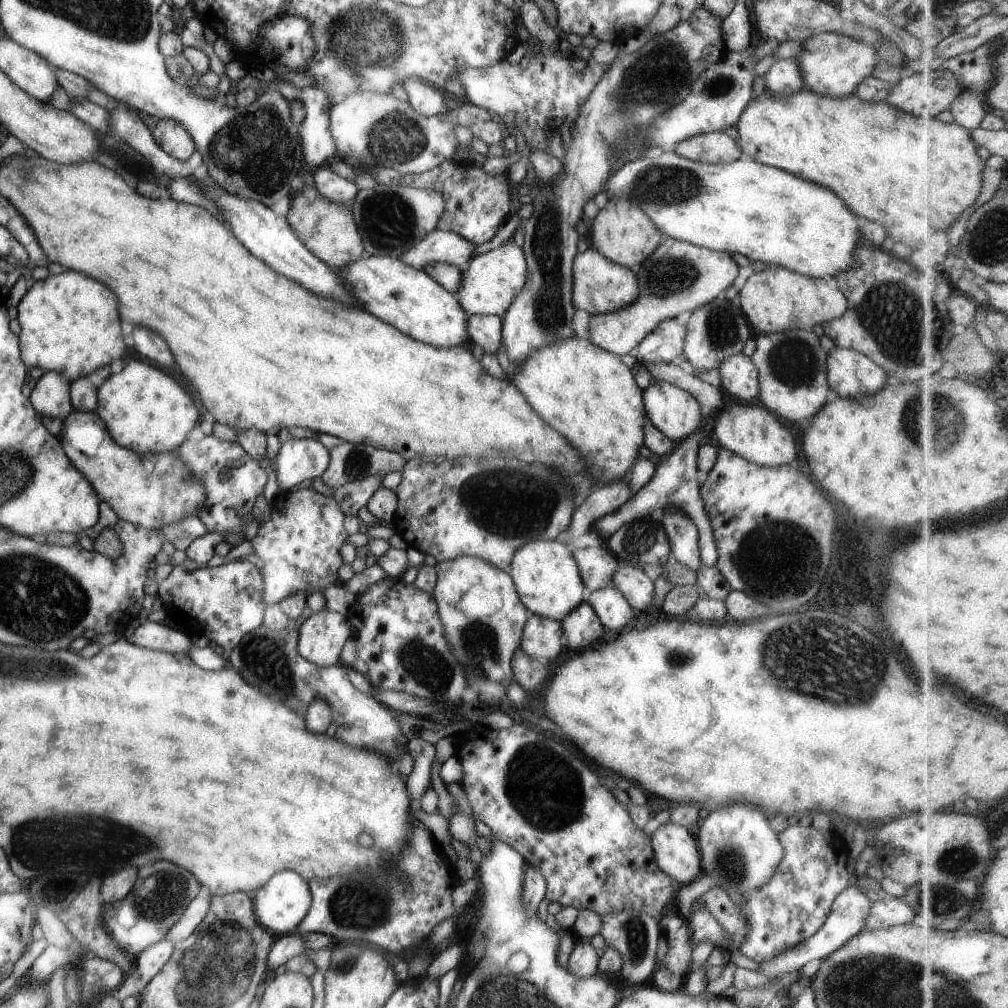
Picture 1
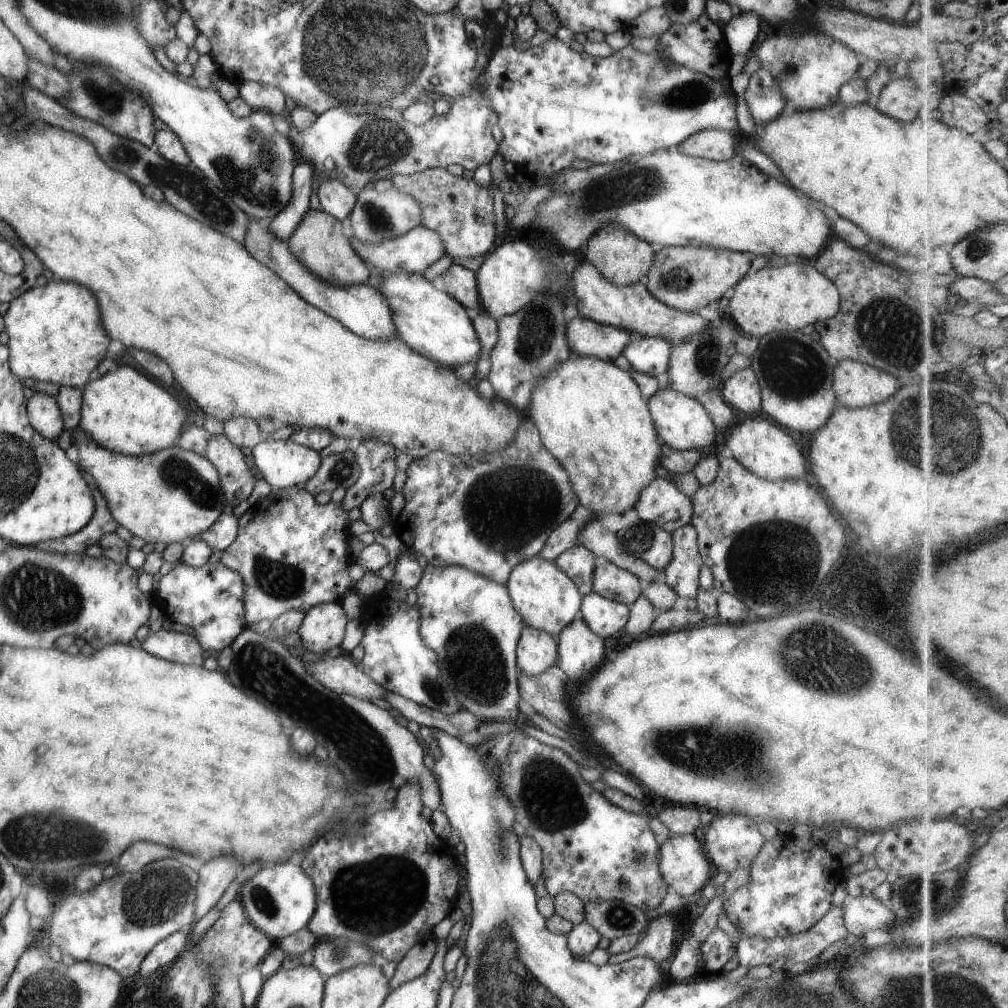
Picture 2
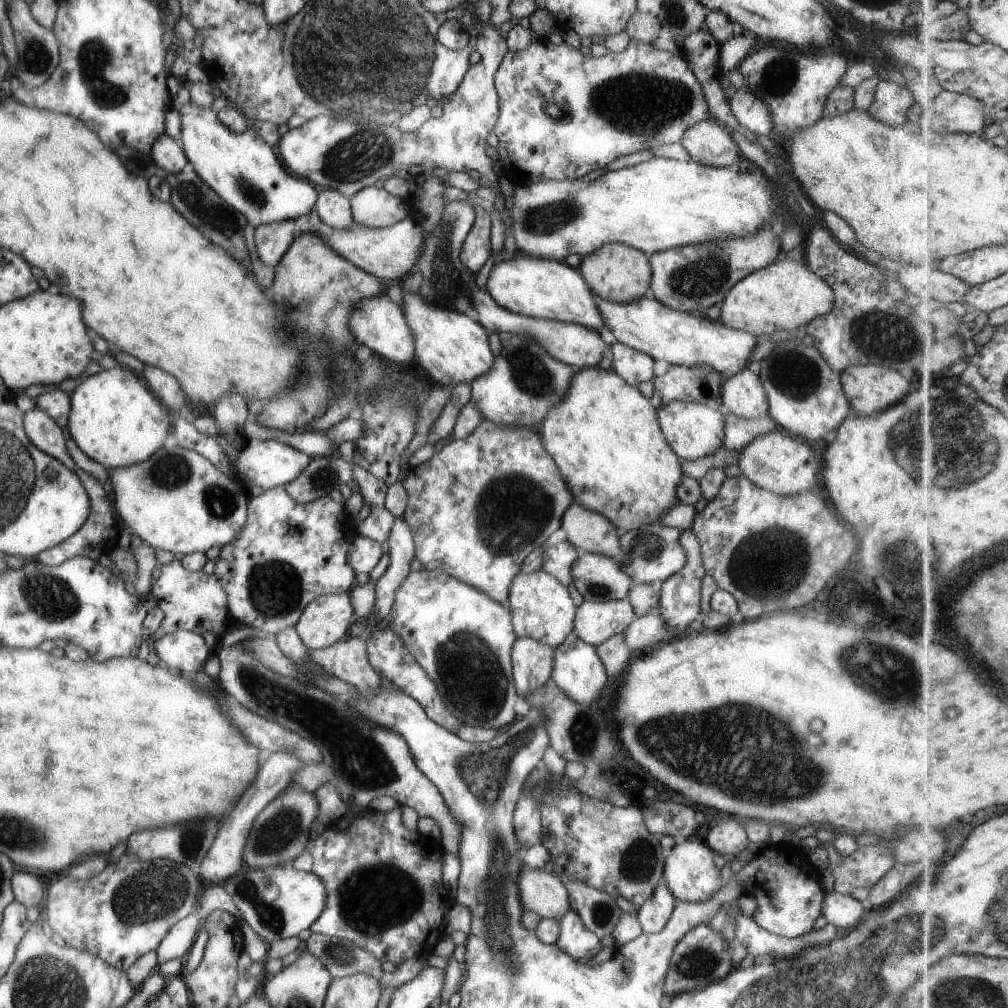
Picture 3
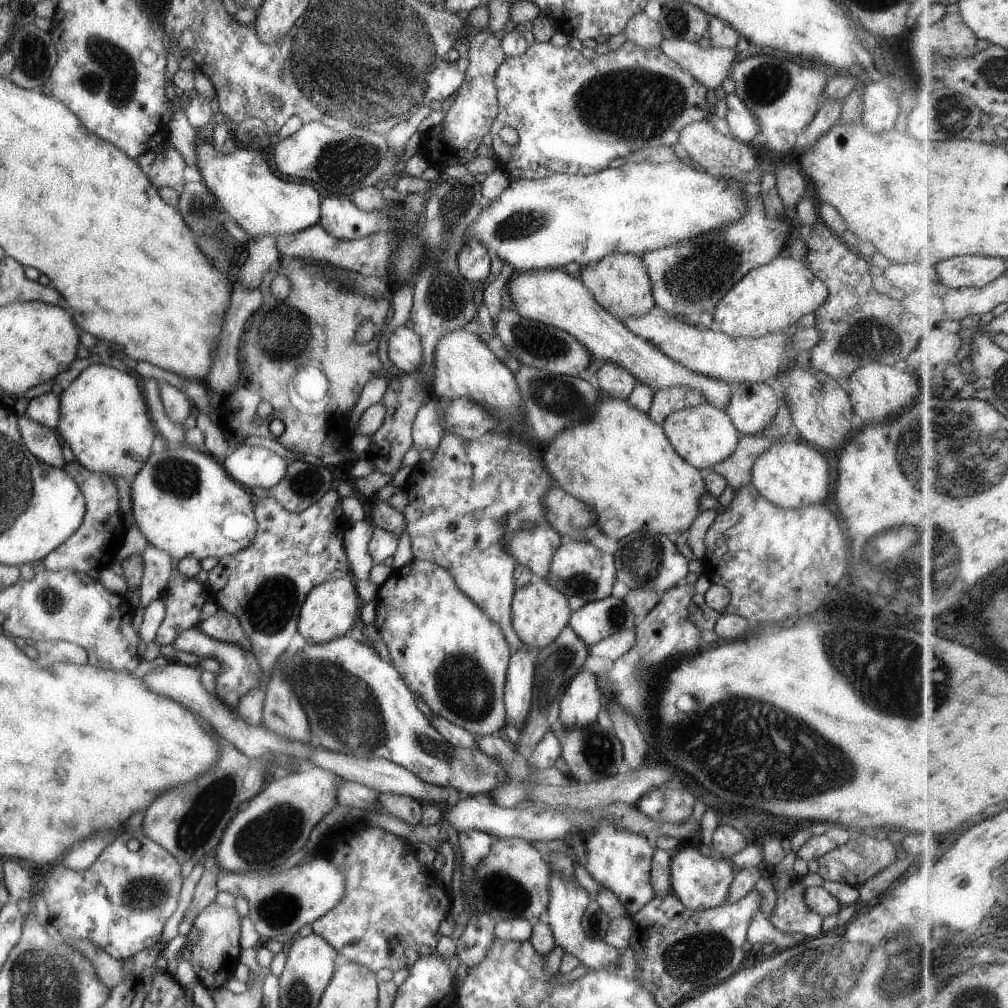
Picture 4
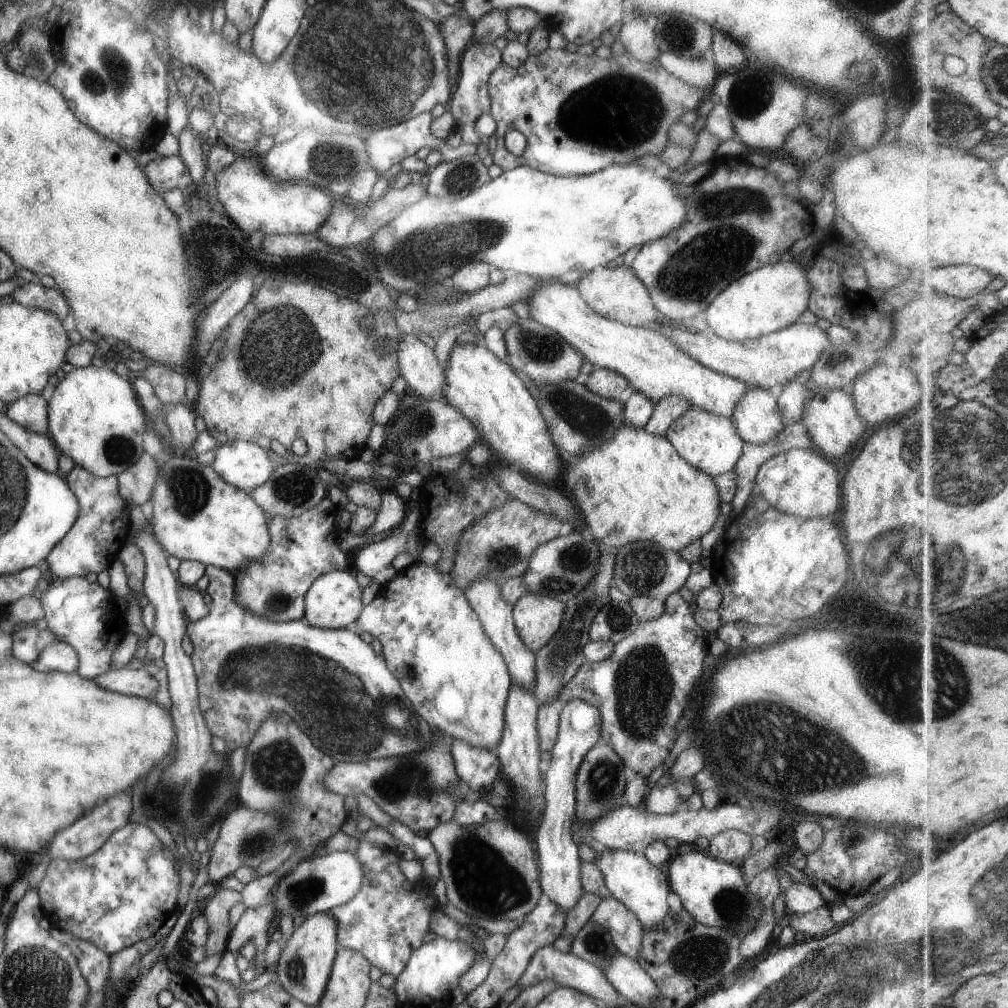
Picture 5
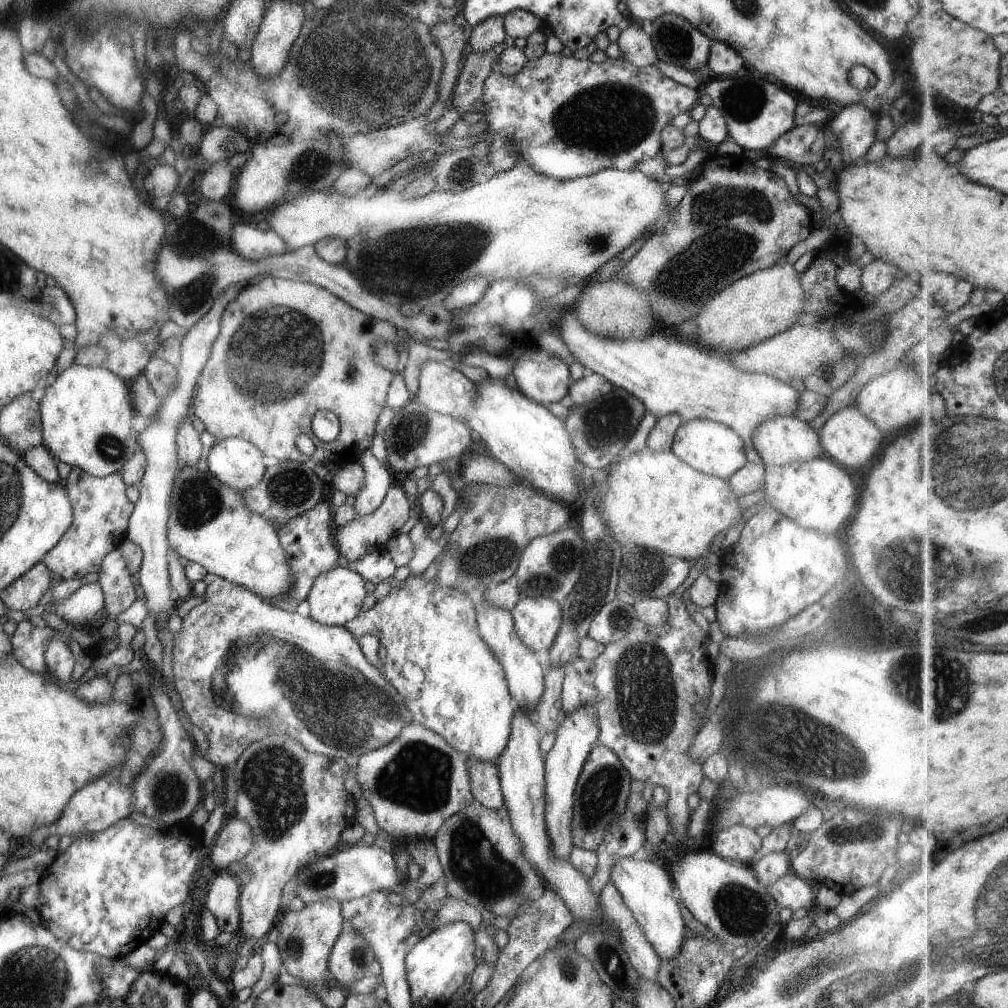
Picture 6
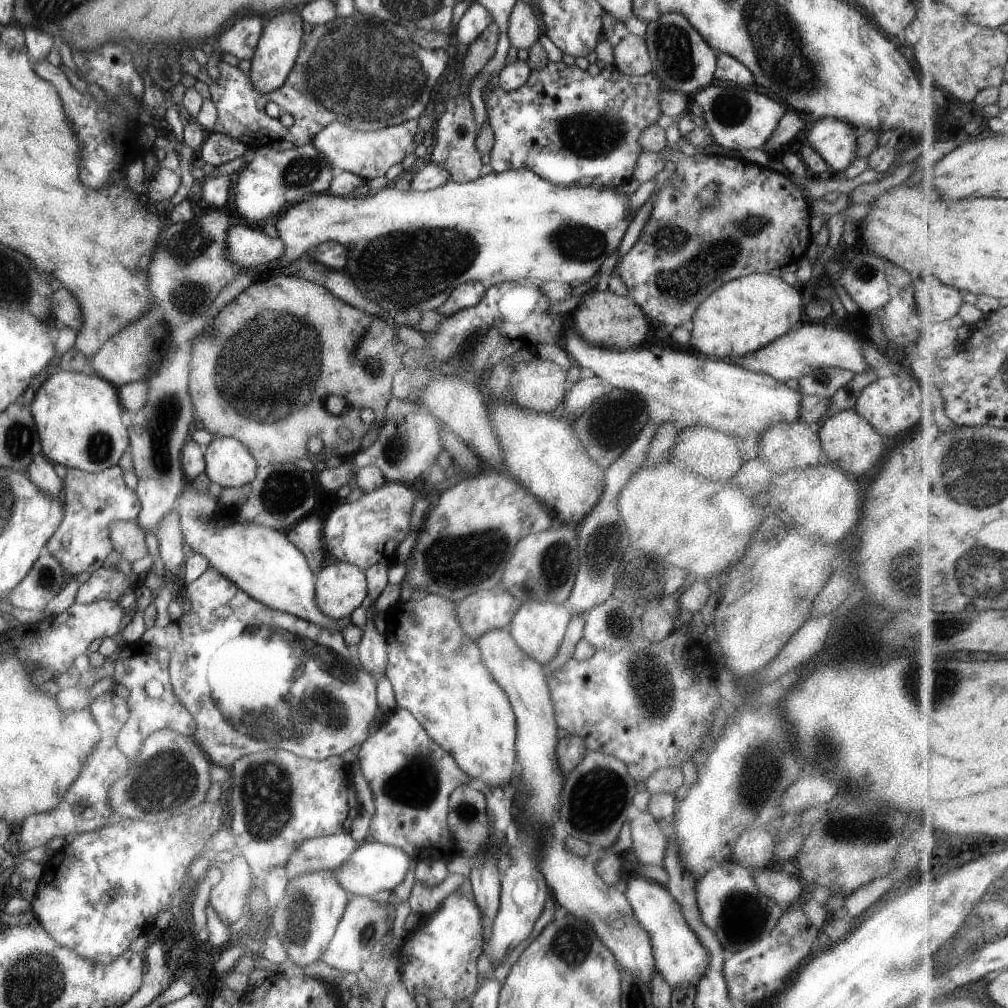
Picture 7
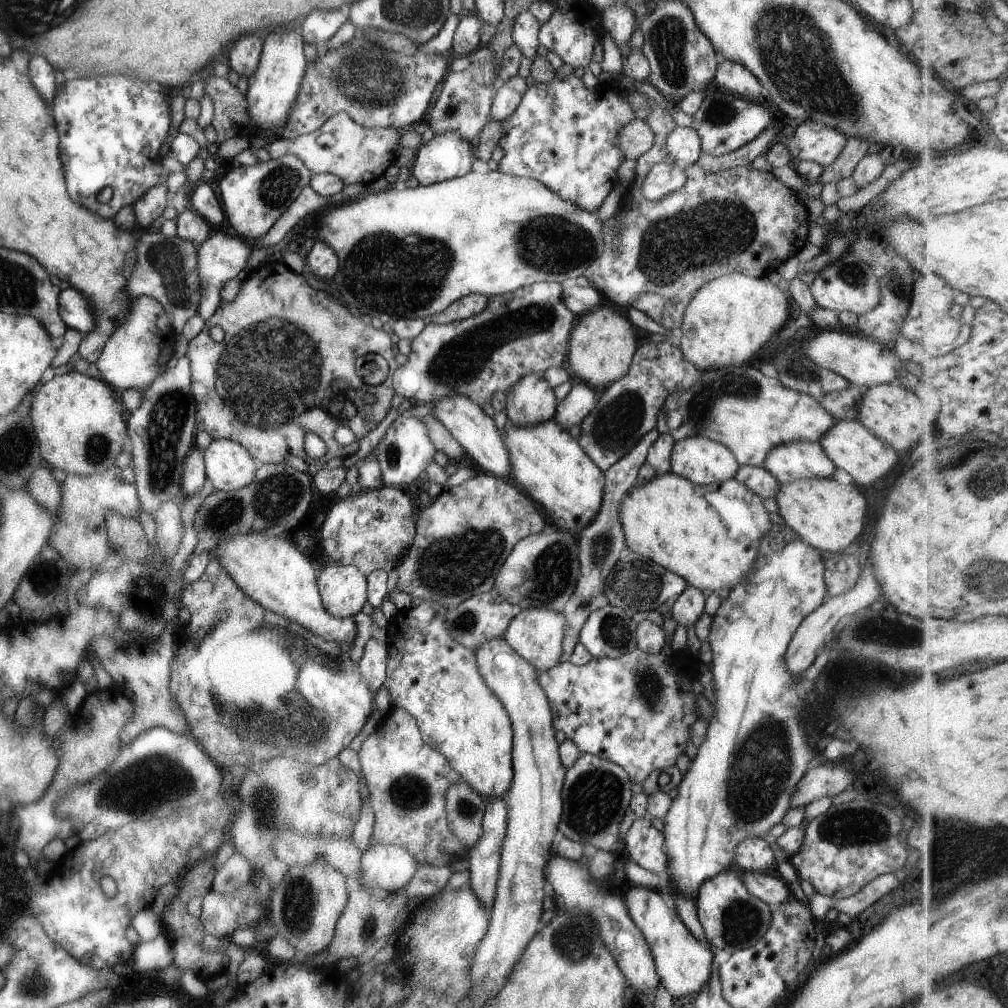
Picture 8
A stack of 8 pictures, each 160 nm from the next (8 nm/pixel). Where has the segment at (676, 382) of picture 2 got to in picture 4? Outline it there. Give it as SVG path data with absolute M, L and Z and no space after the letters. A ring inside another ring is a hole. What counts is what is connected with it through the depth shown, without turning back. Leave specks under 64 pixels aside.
M682 385L660 388L658 392L654 393L648 415L652 422L662 426L664 420L674 411L690 408L705 401L703 394L700 391L696 391L695 388L692 390L690 387Z

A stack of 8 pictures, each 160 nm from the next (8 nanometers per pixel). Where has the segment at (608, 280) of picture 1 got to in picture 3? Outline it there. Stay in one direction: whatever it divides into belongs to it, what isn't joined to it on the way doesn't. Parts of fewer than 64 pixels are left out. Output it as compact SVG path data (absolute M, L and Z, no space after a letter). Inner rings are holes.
M596 295L594 298L597 299L602 318L606 318L610 340L622 343L638 352L642 351L652 360L669 362L670 365L687 367L708 365L720 374L729 370L732 376L746 368L755 346L765 339L727 327L720 320L713 321L708 316L674 310L649 295L640 298L638 302L630 303L606 302Z

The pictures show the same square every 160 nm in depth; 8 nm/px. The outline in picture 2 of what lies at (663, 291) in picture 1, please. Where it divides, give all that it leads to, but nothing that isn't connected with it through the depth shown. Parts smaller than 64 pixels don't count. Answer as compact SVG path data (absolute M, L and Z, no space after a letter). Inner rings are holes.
M665 246L655 253L643 281L649 293L666 306L685 313L700 313L717 303L728 289L748 274L752 258L749 253L728 249ZM582 316L567 322L566 330L572 353L603 361L615 361L632 338L629 330L603 325Z

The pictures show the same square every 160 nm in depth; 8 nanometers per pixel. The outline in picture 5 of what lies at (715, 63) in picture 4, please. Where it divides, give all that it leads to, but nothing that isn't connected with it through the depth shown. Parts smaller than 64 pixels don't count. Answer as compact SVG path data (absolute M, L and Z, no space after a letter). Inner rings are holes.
M668 51L662 53L658 60L662 68L669 74L691 86L702 89L712 88L719 75L713 62L704 57L685 58Z

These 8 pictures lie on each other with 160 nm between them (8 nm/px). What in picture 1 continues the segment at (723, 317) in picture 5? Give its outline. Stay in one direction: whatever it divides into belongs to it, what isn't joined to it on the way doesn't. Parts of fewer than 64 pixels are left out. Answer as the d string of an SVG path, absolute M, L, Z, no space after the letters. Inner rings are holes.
M769 265L762 271L754 272L740 289L737 300L750 326L756 332L766 334L788 329L812 330L816 324L821 325L823 322L839 319L848 310L847 296L837 287L834 279L826 277L813 279L776 265Z

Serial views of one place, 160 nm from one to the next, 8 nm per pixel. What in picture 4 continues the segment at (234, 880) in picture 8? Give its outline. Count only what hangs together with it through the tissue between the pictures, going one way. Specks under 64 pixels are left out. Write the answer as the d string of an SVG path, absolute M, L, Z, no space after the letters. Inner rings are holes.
M218 900L210 902L195 919L194 925L200 932L200 940L192 946L186 946L192 952L190 964L202 985L211 993L222 987L228 978L233 977L239 955L241 935L241 917L235 907L224 905Z

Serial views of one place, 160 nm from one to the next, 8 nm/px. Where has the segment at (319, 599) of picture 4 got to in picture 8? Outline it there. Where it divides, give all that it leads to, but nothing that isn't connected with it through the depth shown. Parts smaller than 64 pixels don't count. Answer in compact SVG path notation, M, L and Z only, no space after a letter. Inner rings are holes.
M354 565L328 566L317 578L323 606L335 617L353 617L367 600L367 576Z

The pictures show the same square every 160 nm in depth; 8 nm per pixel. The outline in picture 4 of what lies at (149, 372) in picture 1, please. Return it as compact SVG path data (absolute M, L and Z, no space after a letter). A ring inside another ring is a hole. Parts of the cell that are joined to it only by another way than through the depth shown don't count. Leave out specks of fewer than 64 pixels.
M92 364L84 369L66 390L63 390L59 397L59 404L60 421L55 431L62 444L66 446L68 444L74 452L76 461L94 474L120 476L128 483L132 483L136 474L146 464L146 460L153 454L152 444L158 434L150 418L138 380L126 371L121 372L102 364Z

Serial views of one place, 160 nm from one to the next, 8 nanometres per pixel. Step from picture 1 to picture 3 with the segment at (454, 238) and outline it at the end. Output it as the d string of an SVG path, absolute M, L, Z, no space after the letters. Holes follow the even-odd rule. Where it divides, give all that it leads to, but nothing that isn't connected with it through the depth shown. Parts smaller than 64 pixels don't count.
M315 207L311 210L308 222L306 222L306 230L296 230L294 234L296 237L302 236L304 232L312 232L312 234L320 236L322 242L328 244L336 254L340 254L342 258L352 262L354 267L360 268L380 281L395 280L408 274L414 268L416 260L420 258L425 236L419 224L410 216L387 228L356 225L348 230L334 230L321 222Z

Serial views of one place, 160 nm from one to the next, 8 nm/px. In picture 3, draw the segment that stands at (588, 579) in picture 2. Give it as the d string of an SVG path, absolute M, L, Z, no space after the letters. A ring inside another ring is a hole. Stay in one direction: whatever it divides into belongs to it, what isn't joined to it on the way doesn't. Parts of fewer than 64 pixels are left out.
M567 540L552 544L552 546L547 543L543 545L542 572L554 576L558 582L567 586L568 594L570 594L574 605L578 608L585 600L572 583L570 566L572 566L572 562L578 558L580 550Z

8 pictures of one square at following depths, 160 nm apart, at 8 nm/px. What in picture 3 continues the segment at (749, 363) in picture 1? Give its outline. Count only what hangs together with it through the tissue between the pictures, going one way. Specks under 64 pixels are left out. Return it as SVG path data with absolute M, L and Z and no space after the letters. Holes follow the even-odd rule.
M747 368L739 370L723 383L720 398L725 412L743 419L762 417L769 407L761 378Z

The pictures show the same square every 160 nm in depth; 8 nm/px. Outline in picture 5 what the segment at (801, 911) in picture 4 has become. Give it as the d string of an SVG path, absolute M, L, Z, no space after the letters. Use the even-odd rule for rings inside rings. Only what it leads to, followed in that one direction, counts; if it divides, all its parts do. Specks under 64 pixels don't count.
M826 904L806 914L790 914L789 926L798 932L804 932L807 938L821 937L836 928L831 917L830 904Z

